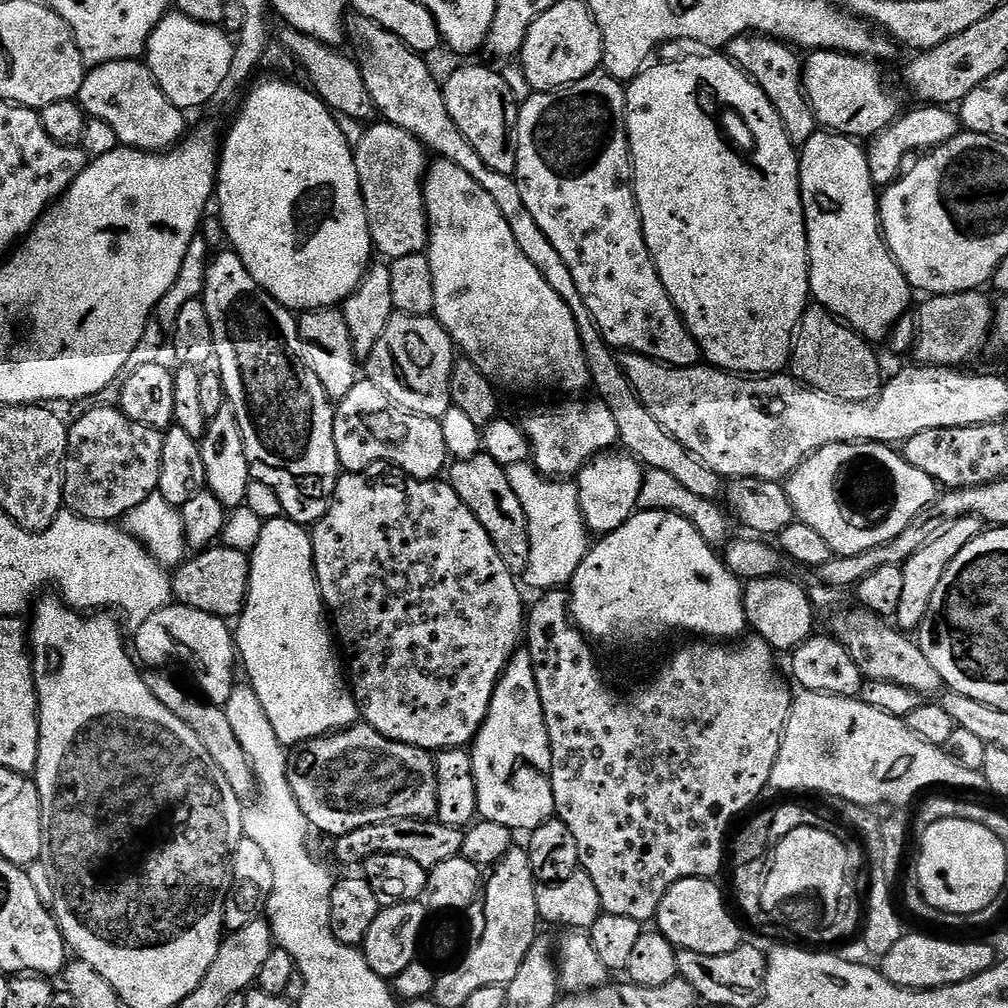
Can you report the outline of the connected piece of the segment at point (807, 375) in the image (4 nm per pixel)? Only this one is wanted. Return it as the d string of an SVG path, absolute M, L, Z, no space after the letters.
M812 306L800 319L798 335L794 340L790 372L807 387L846 402L875 400L880 394L880 360L871 343L858 335L853 328L836 319L832 313Z

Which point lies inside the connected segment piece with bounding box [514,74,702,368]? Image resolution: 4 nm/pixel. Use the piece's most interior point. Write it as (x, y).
(574, 168)

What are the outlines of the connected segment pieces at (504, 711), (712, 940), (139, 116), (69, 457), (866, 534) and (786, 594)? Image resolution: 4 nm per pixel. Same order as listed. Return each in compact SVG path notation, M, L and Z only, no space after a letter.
M517 650L505 668L492 695L490 710L470 745L470 751L474 762L474 786L478 794L476 811L480 820L498 822L498 826L511 828L516 834L528 834L532 829L553 819L556 803L552 789L550 734L546 730L542 698L538 694L538 682L534 678L534 662L526 650Z
M715 879L679 880L670 890L656 911L655 927L679 950L694 950L694 954L730 954L742 942L740 928L724 905L724 896Z
M119 60L97 64L85 75L78 103L93 120L101 120L114 130L117 141L142 152L163 152L180 143L185 135L185 113L171 104L159 88L147 63Z
M119 407L92 408L68 429L64 459L64 508L87 520L116 522L134 506L157 495L164 432L126 418Z
M831 444L808 456L786 481L786 491L795 519L811 526L838 556L862 554L872 546L882 546L904 530L918 514L936 501L938 485L930 474L922 474L918 466L910 466L895 447L886 444Z
M784 574L758 578L747 581L743 585L744 593L744 618L747 627L755 635L768 643L780 654L791 653L793 648L806 642L814 635L812 623L815 622L817 613L814 611L812 598L807 587L787 580Z

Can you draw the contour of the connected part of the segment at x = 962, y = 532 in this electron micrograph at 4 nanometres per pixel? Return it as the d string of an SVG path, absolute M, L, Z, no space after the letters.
M976 516L958 518L958 522L943 528L929 544L918 550L918 554L914 554L903 564L902 578L906 581L906 586L902 589L902 599L898 601L898 610L894 617L895 627L912 630L908 628L916 628L919 624L921 627L927 621L930 598L934 598L938 586L943 584L946 570L952 566L954 558L958 558L958 554L962 554L962 550L966 550L966 546L974 542L974 538L985 535L985 532L984 521Z

